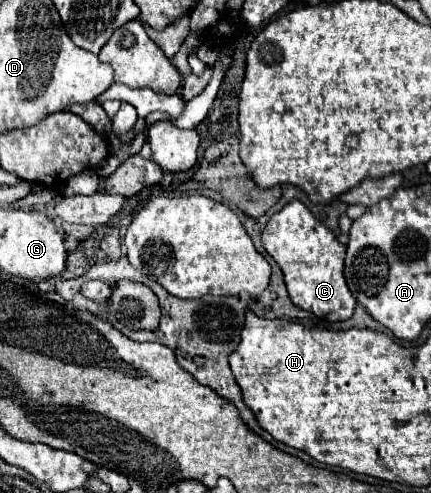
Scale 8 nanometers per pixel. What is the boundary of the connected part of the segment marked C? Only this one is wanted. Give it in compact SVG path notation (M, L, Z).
M291 201L279 213L275 213L261 235L265 251L277 261L285 275L285 283L291 295L291 301L311 311L315 317L325 321L345 321L353 315L355 297L349 293L344 275L346 246L337 237L313 217L313 213L301 203Z

